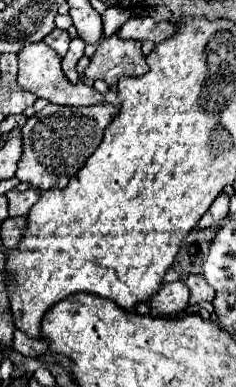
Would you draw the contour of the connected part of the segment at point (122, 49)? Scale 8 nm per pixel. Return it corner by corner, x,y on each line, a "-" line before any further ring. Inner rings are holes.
118,35
102,39
96,53
90,57
84,75
90,79
102,79
110,87
120,77
140,77
148,71
140,41
122,41

